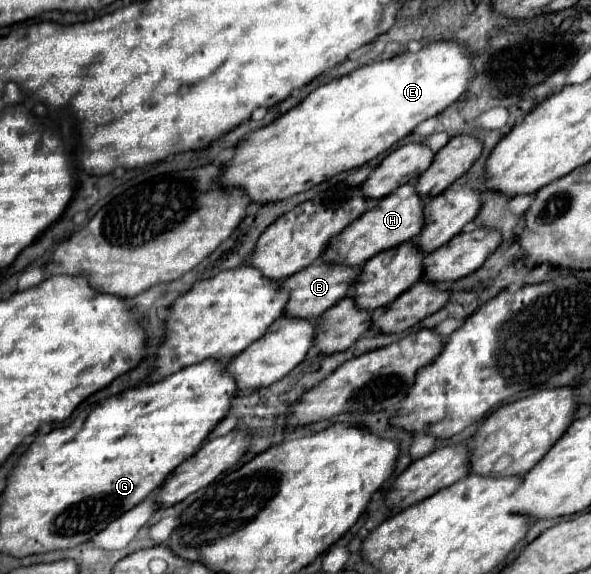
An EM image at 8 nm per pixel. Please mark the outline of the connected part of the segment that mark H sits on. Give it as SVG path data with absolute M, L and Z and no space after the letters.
M406 183L386 195L384 199L372 203L370 211L364 211L352 225L348 225L340 235L328 243L328 249L324 251L324 261L334 263L334 265L344 265L344 267L360 267L366 263L366 259L374 257L380 251L392 249L398 243L414 239L424 225L424 201L416 195L414 185Z

